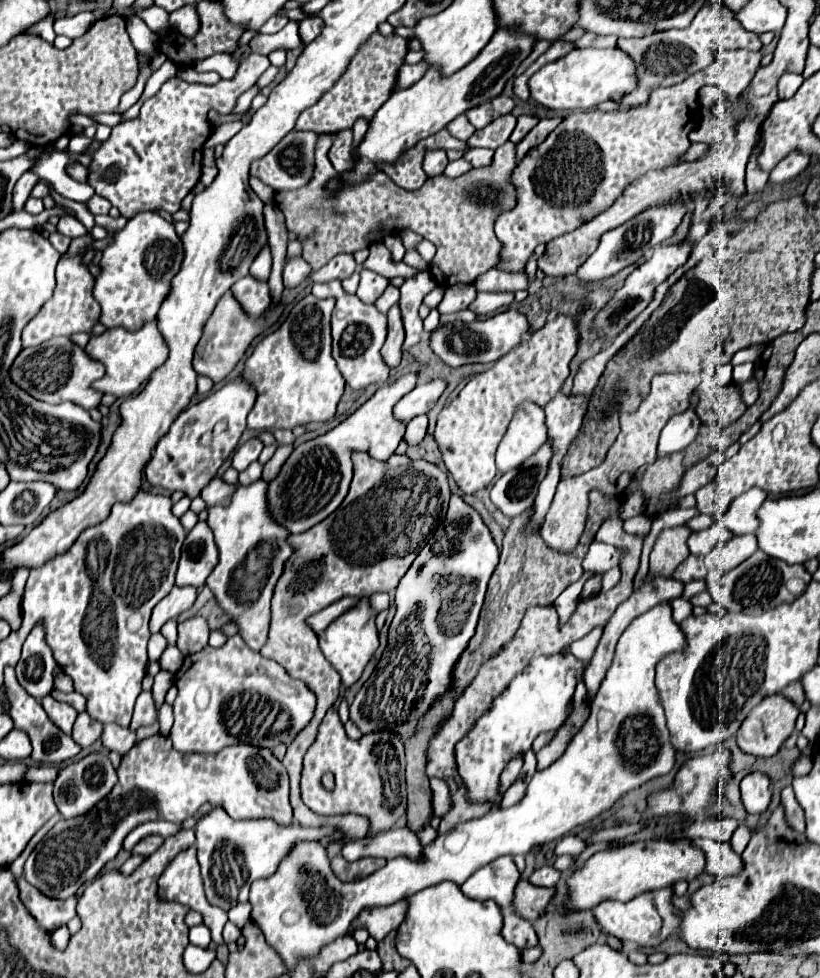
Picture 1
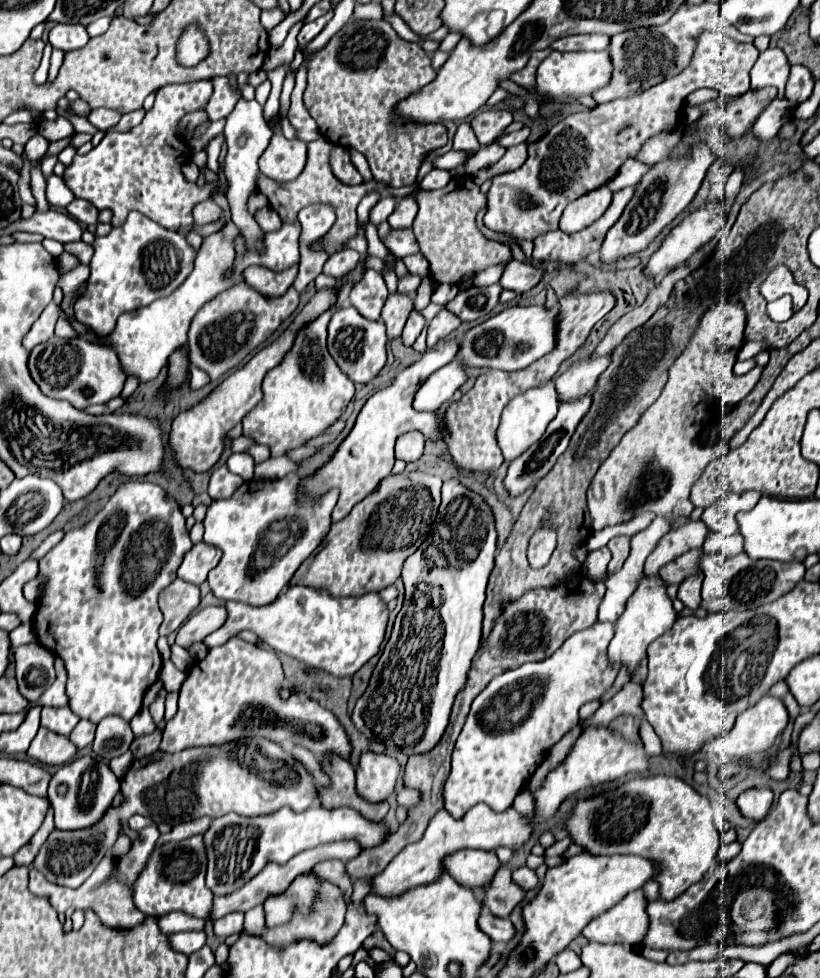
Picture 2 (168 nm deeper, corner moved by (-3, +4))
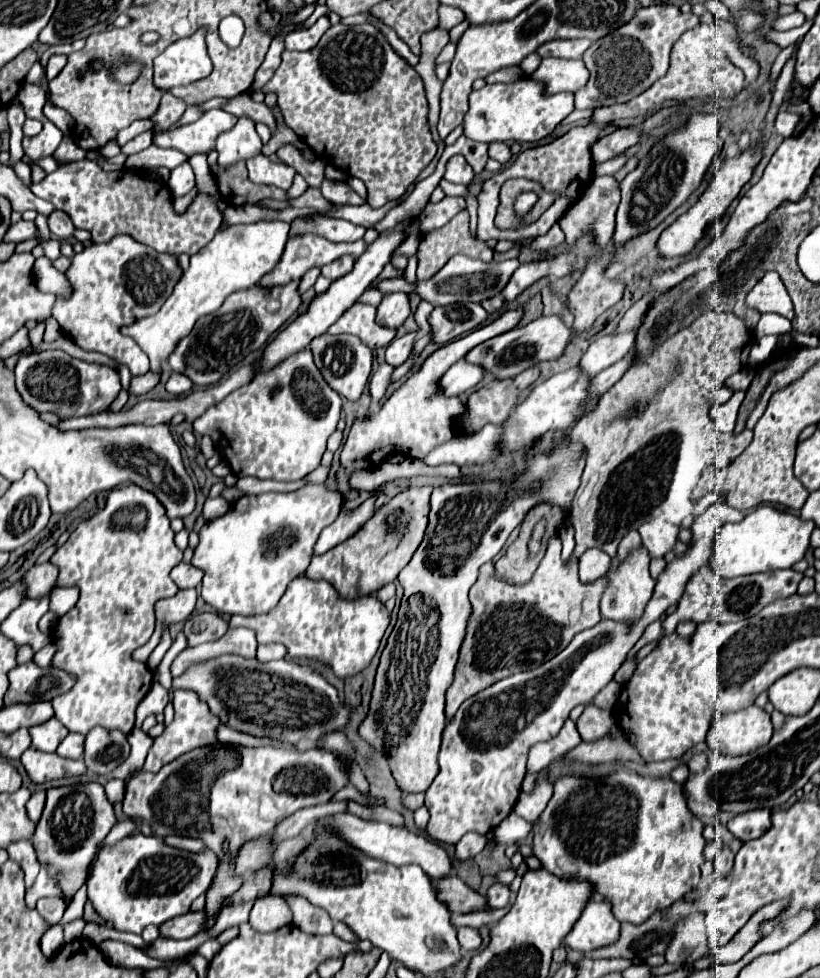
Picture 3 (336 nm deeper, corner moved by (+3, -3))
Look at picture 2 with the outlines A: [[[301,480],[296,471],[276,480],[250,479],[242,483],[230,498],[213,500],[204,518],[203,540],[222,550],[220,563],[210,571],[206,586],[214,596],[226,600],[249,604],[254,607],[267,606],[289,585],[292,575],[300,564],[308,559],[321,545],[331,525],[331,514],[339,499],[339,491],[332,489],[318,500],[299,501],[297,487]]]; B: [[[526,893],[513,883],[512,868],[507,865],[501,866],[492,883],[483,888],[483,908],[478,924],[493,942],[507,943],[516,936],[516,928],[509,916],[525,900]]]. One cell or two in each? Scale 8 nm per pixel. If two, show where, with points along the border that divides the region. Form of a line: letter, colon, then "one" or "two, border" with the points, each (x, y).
A: one
B: two, border (483, 907), (485, 906), (494, 915), (508, 918)

